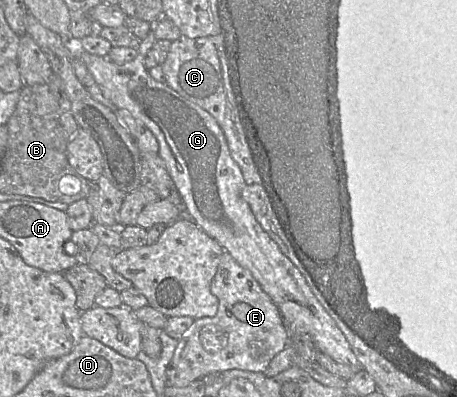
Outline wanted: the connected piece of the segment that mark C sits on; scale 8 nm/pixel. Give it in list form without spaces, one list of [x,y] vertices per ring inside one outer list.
[[[181,35],[171,42],[166,60],[161,64],[165,83],[186,100],[211,114],[220,126],[232,159],[239,166],[246,185],[260,184],[239,119],[231,88],[222,35],[189,38]]]

